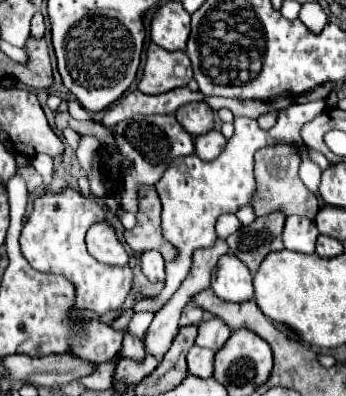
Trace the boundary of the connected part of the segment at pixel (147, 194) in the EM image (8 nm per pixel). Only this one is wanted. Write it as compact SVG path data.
M152 185L138 187L138 213L136 225L132 229L124 229L124 239L132 247L132 251L140 253L146 249L156 249L162 253L164 261L176 259L174 245L162 239L160 229L160 199Z

